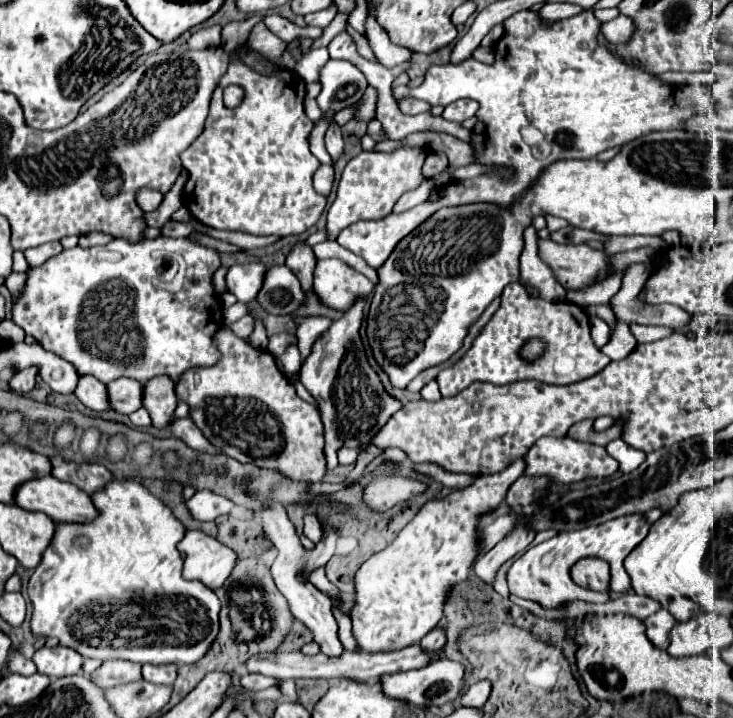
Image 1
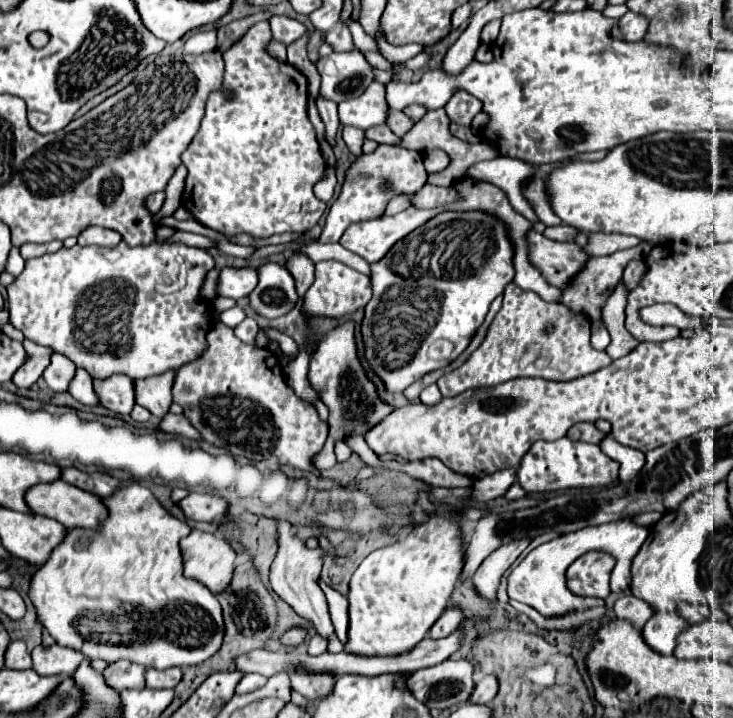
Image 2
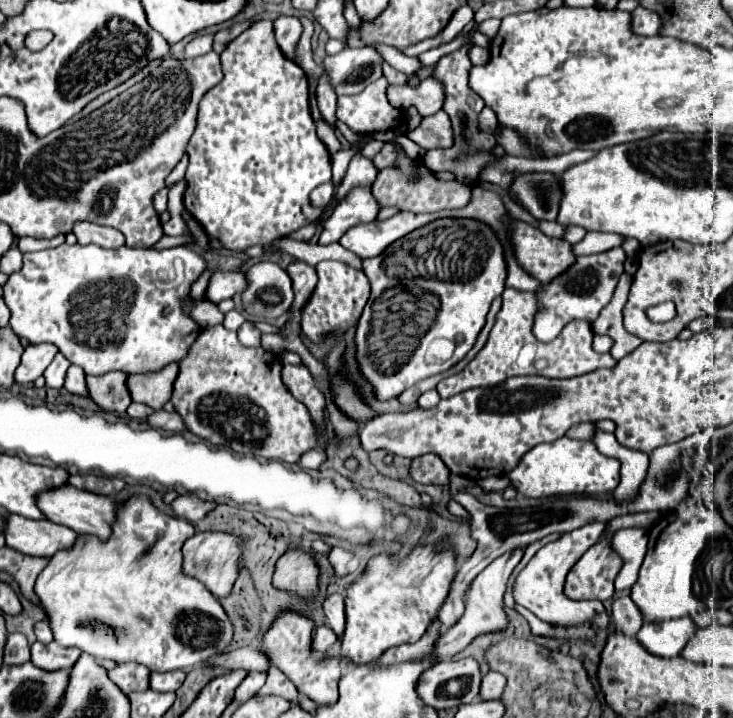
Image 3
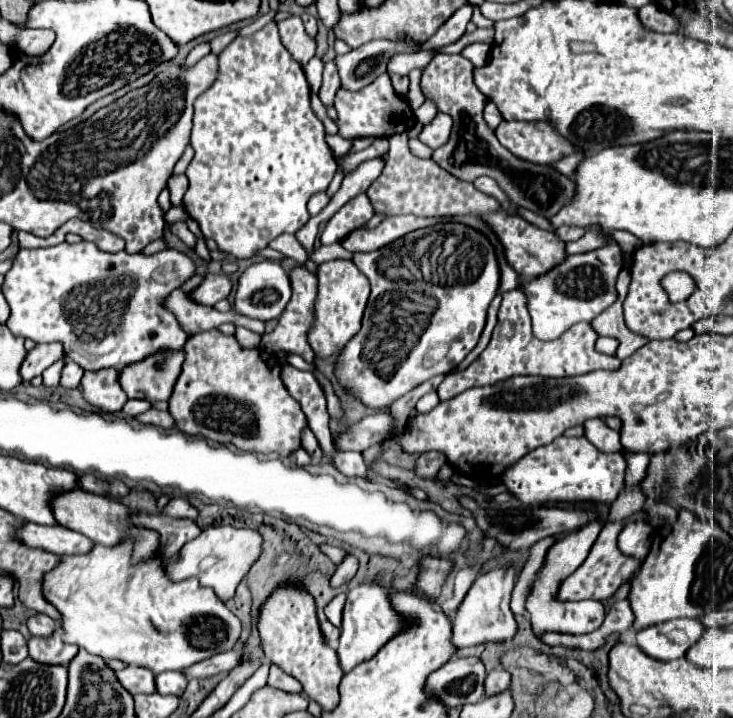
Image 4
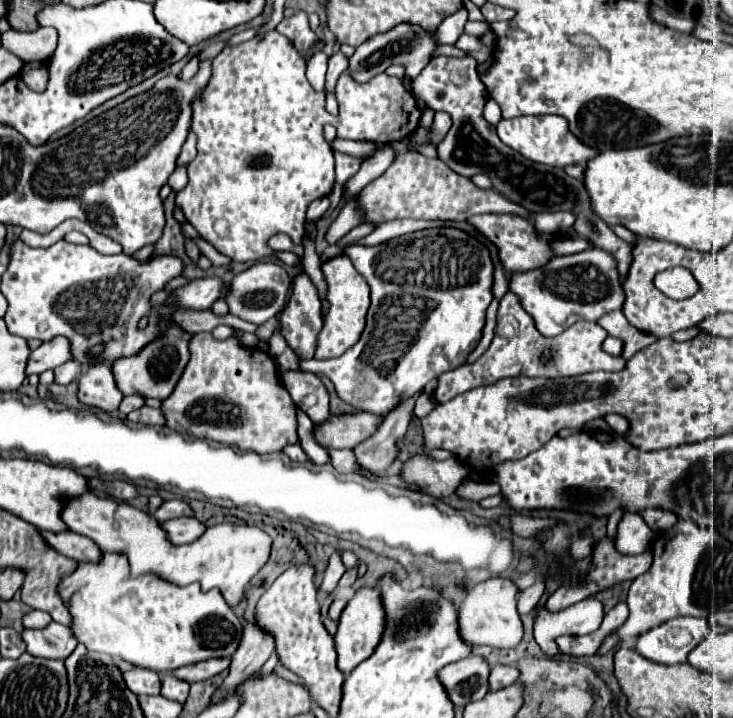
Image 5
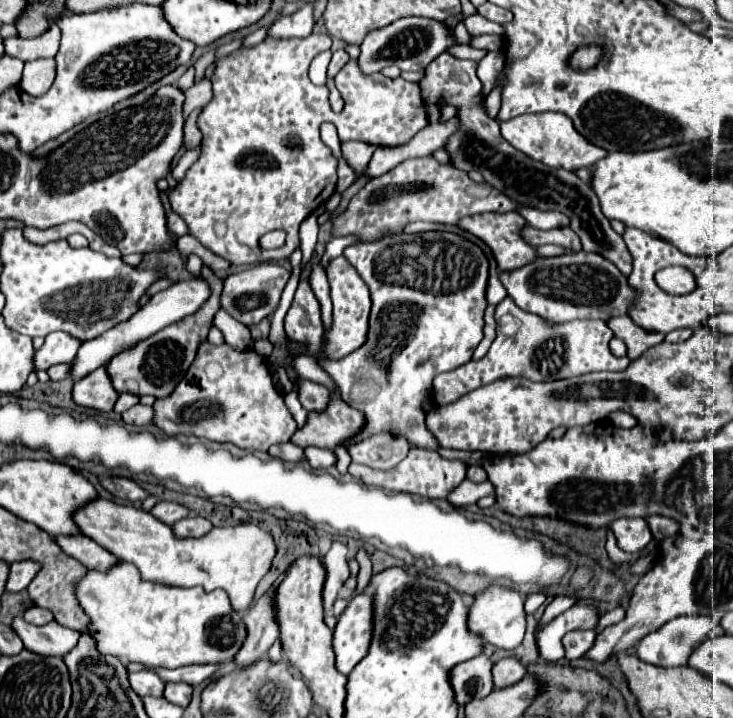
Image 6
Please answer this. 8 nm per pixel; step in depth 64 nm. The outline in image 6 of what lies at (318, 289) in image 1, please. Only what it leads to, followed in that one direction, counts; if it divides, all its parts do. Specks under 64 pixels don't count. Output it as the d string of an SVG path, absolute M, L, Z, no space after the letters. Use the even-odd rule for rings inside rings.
M344 256L334 258L328 264L326 274L328 274L328 282L330 282L330 298L334 304L334 312L332 312L332 326L324 336L324 348L326 348L324 354L326 354L326 358L340 360L346 354L350 354L352 350L356 350L356 346L362 346L362 342L366 338L368 314L370 314L370 292L354 266Z

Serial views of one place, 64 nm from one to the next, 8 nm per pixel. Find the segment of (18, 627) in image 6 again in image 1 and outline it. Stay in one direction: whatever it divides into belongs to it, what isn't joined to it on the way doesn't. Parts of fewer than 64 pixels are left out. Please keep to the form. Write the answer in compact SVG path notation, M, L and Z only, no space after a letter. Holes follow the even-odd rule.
M64 646L56 648L40 648L34 654L34 664L38 666L38 672L50 678L64 678L64 676L74 676L82 668L82 656Z

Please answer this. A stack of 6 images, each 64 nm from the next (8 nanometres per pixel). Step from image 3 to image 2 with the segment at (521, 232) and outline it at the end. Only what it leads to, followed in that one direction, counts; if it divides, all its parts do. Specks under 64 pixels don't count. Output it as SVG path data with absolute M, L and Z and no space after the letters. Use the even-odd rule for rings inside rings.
M534 230L528 232L528 242L532 264L536 264L546 280L558 288L566 288L590 260L590 254L586 254L582 246L570 242L554 242Z

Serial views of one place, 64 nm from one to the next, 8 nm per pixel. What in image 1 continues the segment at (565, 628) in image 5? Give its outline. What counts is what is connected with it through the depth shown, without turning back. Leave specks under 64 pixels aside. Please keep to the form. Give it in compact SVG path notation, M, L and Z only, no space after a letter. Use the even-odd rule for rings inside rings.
M626 514L624 518L614 518L612 522L604 522L600 526L584 528L584 530L572 530L572 532L560 532L554 538L528 548L508 570L508 586L510 592L516 596L524 596L528 600L536 600L542 606L560 606L560 602L566 600L588 600L588 602L606 602L610 594L626 592L630 590L630 576L624 568L624 558L648 536L650 524L642 514ZM580 558L600 558L610 564L609 590L606 592L594 592L590 588L578 586L570 570Z

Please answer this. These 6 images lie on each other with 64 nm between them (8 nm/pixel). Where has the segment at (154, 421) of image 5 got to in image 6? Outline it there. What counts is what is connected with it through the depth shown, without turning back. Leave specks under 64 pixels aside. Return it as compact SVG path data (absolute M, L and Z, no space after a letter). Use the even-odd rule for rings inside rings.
M134 406L122 414L122 422L128 426L150 426L154 420L154 408L150 406Z

